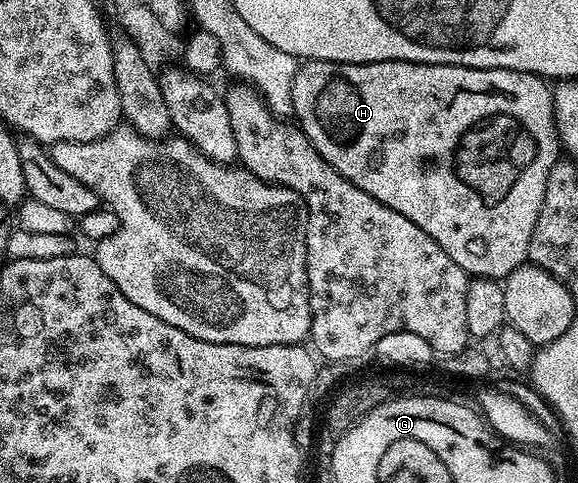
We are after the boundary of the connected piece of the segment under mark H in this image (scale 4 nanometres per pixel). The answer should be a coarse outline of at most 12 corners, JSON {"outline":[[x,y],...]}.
{"outline":[[308,59],[292,115],[460,269],[527,262],[542,76]]}

